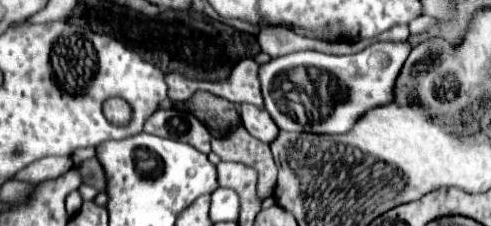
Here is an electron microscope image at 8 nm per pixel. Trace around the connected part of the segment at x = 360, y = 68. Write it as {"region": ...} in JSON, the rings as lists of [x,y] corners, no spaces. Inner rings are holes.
{"region":[[[408,40],[404,42],[374,42],[370,44],[366,50],[358,52],[358,54],[350,54],[350,56],[330,56],[330,54],[322,54],[322,52],[294,52],[294,54],[286,54],[282,58],[272,58],[270,62],[260,66],[258,78],[262,84],[262,96],[264,96],[264,106],[270,112],[272,120],[278,124],[278,128],[282,130],[294,130],[294,132],[316,132],[316,134],[344,134],[352,128],[352,124],[368,110],[380,106],[380,104],[388,104],[394,100],[394,82],[396,76],[404,64],[404,60],[408,58],[412,46]],[[295,67],[316,67],[325,70],[331,78],[337,81],[342,88],[338,96],[338,103],[325,118],[317,123],[307,123],[302,126],[302,122],[294,122],[288,114],[275,106],[272,97],[272,84],[274,76],[290,70]]]}

